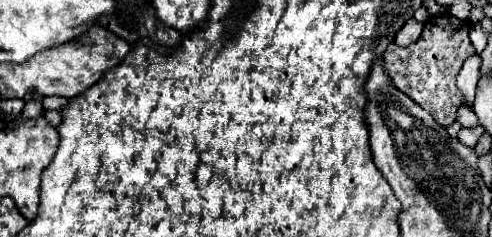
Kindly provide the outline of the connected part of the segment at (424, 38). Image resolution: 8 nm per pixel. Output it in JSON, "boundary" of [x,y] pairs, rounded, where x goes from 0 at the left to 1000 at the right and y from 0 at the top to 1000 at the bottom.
{"boundary":[[[874,68],[850,177],[825,203],[793,186],[789,219],[780,228],[780,295],[789,304],[797,363],[870,464],[894,532],[915,532],[927,506],[931,456],[947,430],[943,397],[927,363],[927,321],[943,253],[967,228],[951,160],[951,127],[951,84],[931,84],[927,68]]]}

